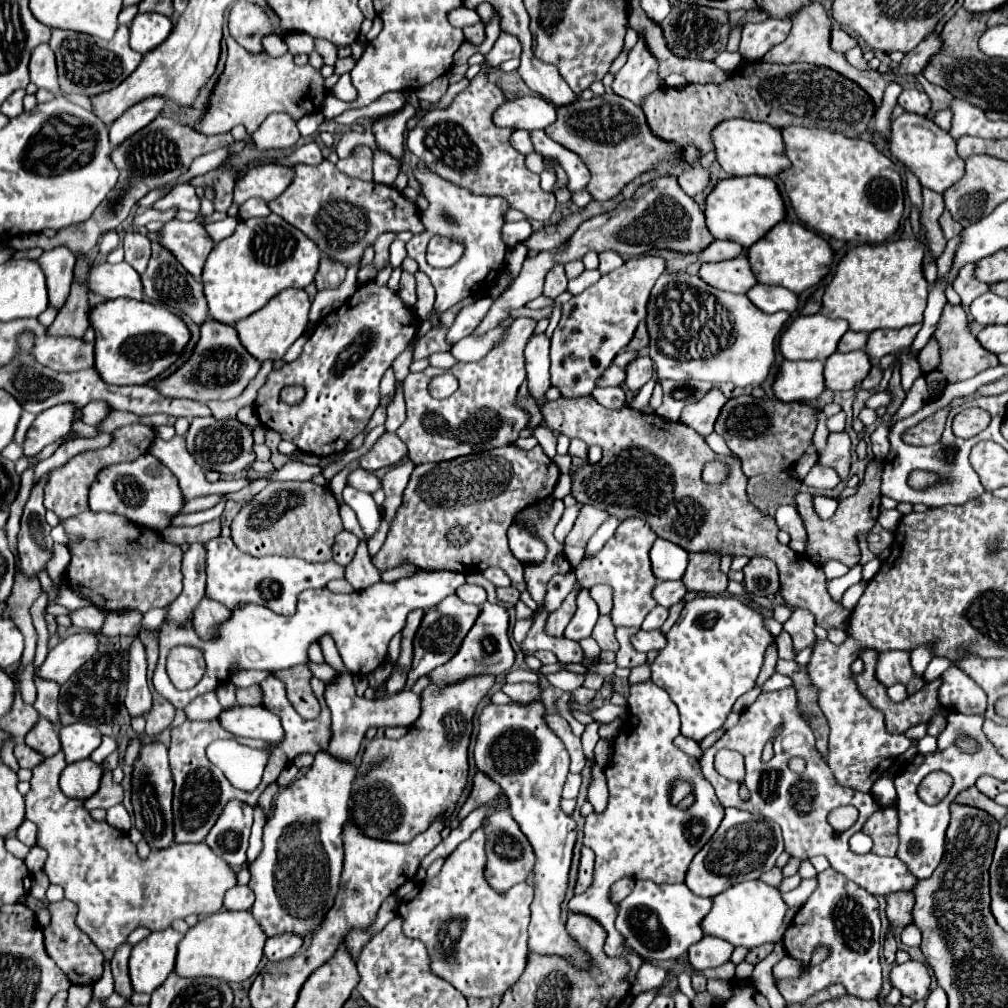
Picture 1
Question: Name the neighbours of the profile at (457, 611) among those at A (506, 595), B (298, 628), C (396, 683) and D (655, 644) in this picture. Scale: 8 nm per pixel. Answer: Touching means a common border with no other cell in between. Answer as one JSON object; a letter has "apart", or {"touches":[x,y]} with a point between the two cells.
{"A":"apart","B":{"touches":[440,601]},"C":{"touches":[405,682]},"D":"apart"}

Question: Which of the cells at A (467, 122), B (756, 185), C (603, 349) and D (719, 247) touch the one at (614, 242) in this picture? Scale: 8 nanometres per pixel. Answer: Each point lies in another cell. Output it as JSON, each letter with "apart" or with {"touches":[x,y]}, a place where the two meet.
{"A":"apart","B":{"touches":[706,226]},"C":{"touches":[641,254]},"D":{"touches":[707,246]}}

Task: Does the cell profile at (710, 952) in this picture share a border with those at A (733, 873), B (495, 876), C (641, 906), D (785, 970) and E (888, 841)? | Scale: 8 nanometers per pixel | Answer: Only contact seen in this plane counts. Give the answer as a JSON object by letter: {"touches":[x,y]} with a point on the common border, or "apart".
{"A":"apart","B":"apart","C":{"touches":[694,943]},"D":"apart","E":"apart"}

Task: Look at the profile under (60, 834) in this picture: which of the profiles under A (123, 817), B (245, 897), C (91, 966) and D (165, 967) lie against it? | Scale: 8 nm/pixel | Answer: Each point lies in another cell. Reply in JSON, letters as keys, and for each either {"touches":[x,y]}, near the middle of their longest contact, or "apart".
{"A":{"touches":[115,827]},"B":{"touches":[224,895]},"C":{"touches":[94,943]},"D":{"touches":[161,929]}}

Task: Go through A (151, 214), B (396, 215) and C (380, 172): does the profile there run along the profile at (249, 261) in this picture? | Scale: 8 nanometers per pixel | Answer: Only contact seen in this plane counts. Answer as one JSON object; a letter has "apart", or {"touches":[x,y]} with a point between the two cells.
{"A":"apart","B":{"touches":[299,230]},"C":"apart"}

